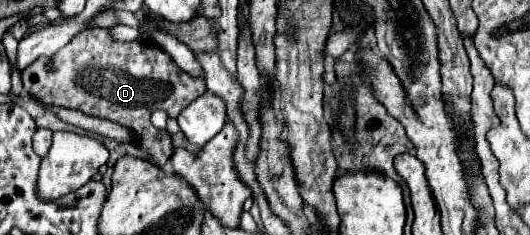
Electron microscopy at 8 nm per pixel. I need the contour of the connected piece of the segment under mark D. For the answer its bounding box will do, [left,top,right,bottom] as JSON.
[22,28,206,166]

